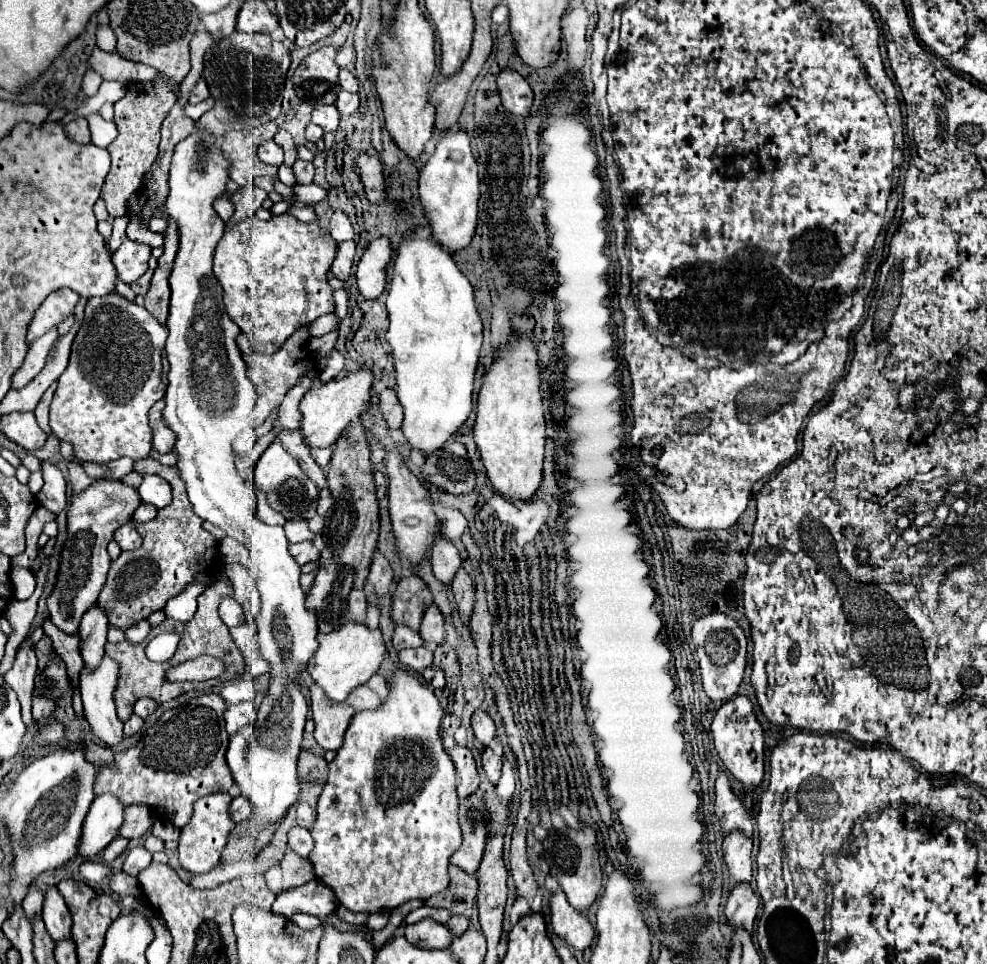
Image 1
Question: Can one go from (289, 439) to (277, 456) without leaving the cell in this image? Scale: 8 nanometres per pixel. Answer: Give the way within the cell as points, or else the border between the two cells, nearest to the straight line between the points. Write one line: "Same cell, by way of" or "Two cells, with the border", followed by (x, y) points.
Two cells, with the border (274, 442), (281, 443), (283, 449), (297, 460), (301, 469), (317, 484), (320, 490)

